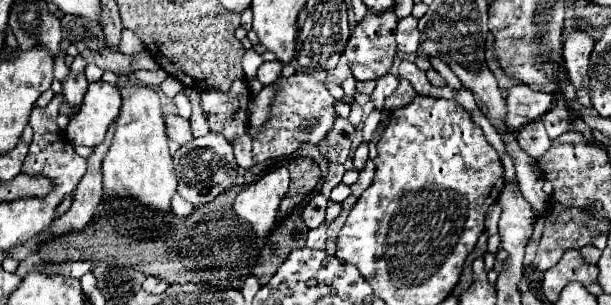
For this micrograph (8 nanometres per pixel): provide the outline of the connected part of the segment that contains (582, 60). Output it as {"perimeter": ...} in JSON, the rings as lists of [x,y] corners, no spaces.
{"perimeter":[[[577,28],[571,36],[565,40],[565,64],[571,84],[577,88],[577,100],[585,106],[591,106],[589,102],[589,78],[587,78],[587,66],[589,66],[589,54],[593,50],[595,38],[587,34],[583,28]]]}

